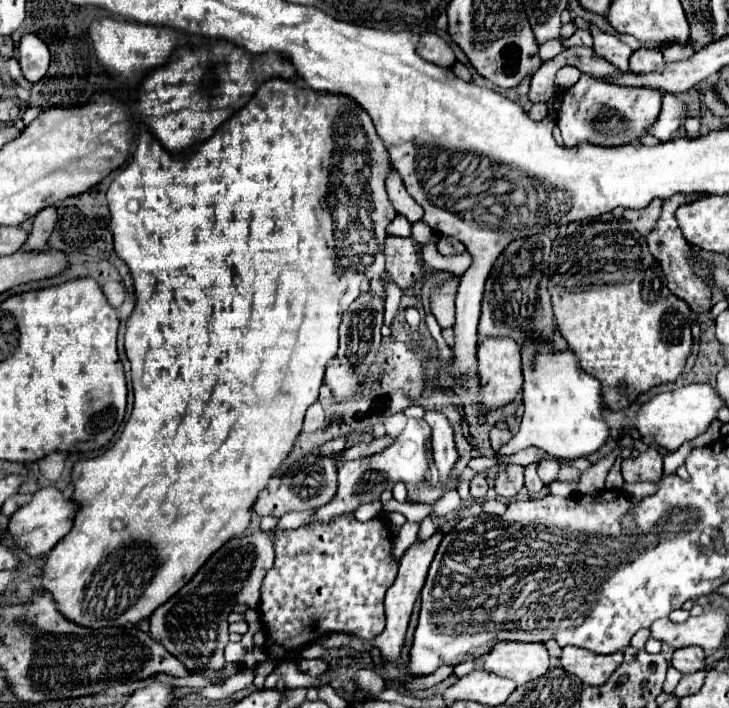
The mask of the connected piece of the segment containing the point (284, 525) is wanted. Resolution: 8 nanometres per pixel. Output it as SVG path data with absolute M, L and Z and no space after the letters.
M294 511L294 513L286 513L284 517L280 517L280 523L276 527L278 529L296 529L302 527L304 523L308 523L308 519L314 515L314 511Z

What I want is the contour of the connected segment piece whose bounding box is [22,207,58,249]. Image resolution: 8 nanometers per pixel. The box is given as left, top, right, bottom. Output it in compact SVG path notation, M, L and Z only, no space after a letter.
M56 207L42 209L34 219L34 227L32 227L30 237L28 237L28 241L26 241L26 245L22 249L44 249L46 247L46 239L50 237L50 233L56 227L56 221L58 221Z

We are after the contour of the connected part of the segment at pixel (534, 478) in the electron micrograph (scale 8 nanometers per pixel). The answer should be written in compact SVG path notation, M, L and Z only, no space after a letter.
M536 463L526 467L524 477L526 477L526 489L528 489L528 491L540 491L540 489L544 487L544 483L540 481L540 477L538 477L538 473L536 473Z

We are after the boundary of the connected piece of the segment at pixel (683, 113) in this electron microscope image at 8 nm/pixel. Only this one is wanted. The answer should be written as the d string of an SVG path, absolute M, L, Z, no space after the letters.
M666 93L662 99L662 111L660 111L656 123L646 129L646 133L654 135L660 141L668 141L674 137L676 129L686 121L688 115L690 115L688 107L680 99L676 99L676 95Z

